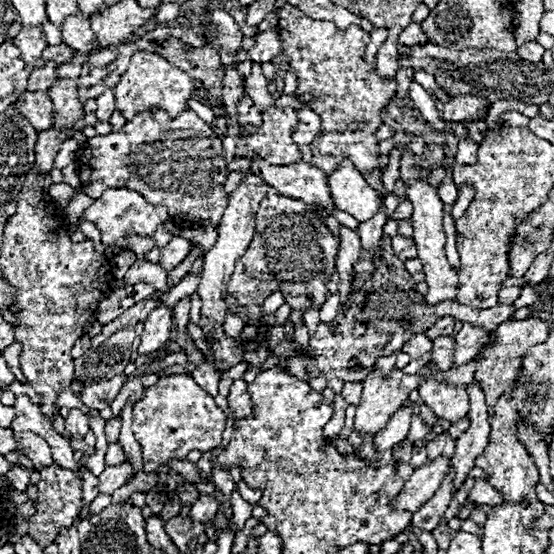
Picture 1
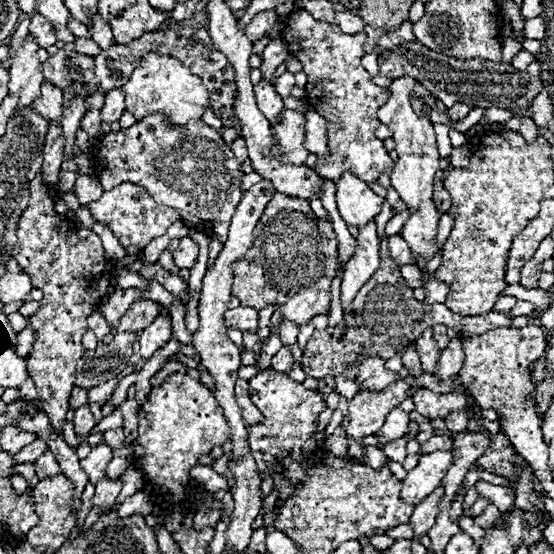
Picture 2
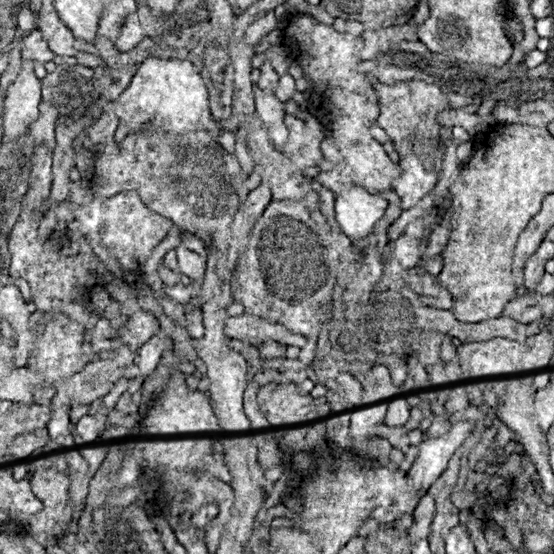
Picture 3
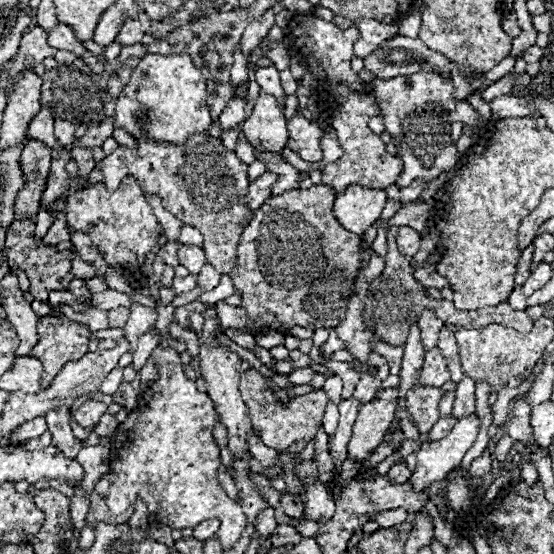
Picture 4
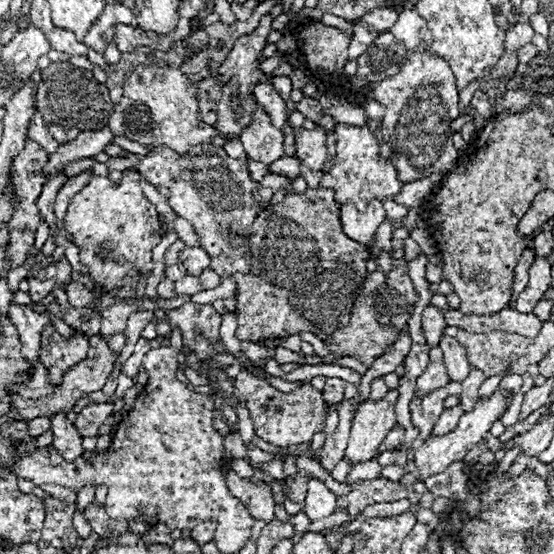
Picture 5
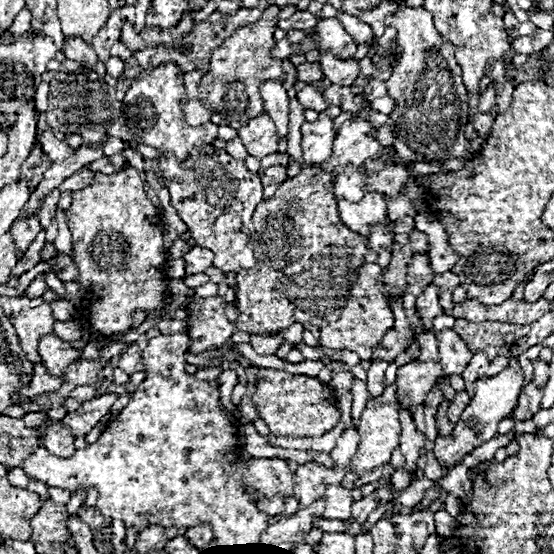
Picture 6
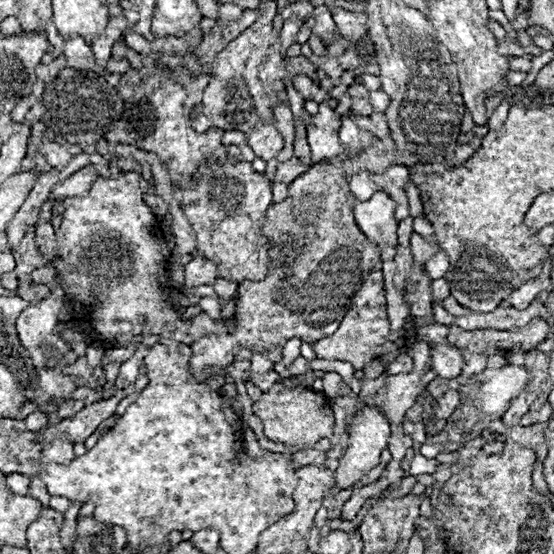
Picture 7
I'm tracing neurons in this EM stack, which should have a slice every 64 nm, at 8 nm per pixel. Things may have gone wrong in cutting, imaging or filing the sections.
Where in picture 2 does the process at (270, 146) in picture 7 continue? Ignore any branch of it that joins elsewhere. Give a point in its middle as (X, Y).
(268, 102)

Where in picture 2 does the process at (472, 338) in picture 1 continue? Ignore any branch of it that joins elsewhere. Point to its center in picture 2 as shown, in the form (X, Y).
(451, 360)

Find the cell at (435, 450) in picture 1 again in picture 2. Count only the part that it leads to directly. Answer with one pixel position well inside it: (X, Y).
(438, 443)

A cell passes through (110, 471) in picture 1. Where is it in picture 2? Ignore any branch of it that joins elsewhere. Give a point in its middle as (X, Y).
(108, 489)

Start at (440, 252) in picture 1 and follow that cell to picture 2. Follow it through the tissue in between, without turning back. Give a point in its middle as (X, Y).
(415, 142)

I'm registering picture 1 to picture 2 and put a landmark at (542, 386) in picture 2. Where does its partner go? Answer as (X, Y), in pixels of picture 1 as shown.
(547, 378)

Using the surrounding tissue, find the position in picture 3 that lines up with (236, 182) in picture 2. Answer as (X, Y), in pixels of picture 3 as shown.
(232, 189)

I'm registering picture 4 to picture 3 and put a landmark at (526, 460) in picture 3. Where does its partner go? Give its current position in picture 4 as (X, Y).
(528, 468)

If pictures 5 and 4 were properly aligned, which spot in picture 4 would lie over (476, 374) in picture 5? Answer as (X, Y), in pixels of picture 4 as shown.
(471, 371)

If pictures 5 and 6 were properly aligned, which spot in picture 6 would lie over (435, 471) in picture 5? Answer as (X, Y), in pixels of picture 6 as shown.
(449, 474)

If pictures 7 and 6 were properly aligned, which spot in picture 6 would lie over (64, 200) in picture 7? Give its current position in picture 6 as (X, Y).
(68, 195)

